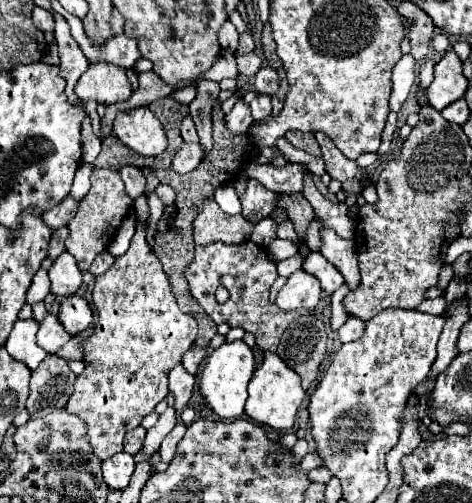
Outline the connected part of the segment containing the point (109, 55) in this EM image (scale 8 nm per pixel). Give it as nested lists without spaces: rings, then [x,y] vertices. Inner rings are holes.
[[[126,36],[108,38],[106,44],[102,44],[102,46],[92,44],[90,56],[86,56],[88,64],[108,62],[108,64],[114,64],[118,68],[132,68],[138,58],[140,58],[140,52],[136,48],[136,40],[126,38]]]

